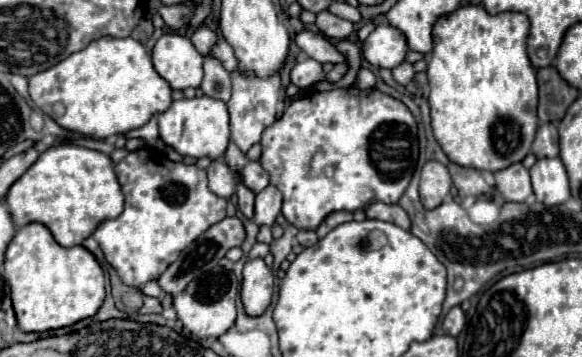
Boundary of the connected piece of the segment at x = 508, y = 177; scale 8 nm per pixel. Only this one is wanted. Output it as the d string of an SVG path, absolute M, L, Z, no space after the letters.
M513 163L501 171L495 171L495 185L505 201L525 201L533 193L529 171L523 163Z

